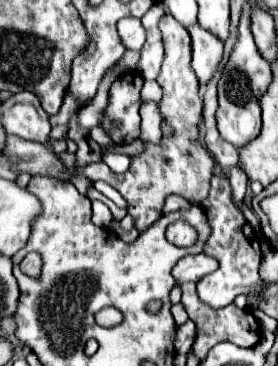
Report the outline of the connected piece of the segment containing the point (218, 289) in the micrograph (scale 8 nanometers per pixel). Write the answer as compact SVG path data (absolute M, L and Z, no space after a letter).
M218 175L212 177L210 193L200 203L200 207L206 213L210 225L210 237L204 243L204 253L214 257L220 263L220 267L212 275L206 275L204 279L198 281L198 297L212 309L222 309L230 305L238 295L250 295L252 289L254 293L260 293L262 291L262 279L258 277L258 265L262 259L260 241L252 231L252 227L248 225L248 221L244 219L244 215L240 213L240 209L236 207L232 199L232 187L226 177Z

